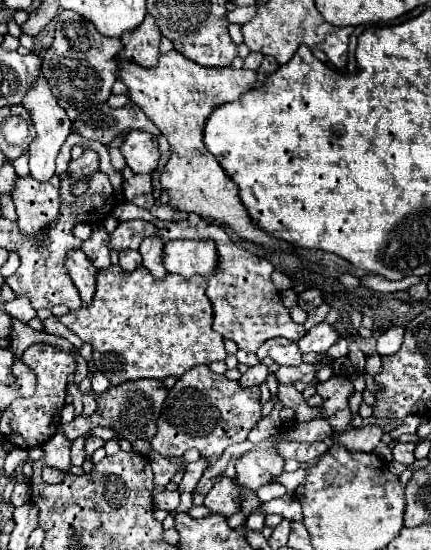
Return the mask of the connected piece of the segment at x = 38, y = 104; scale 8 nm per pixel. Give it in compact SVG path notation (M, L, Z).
M43 75L35 81L35 87L25 95L23 105L31 111L33 127L37 131L33 143L29 145L29 171L31 171L33 179L39 179L41 183L45 183L55 175L55 157L57 157L61 145L65 143L65 139L71 133L71 121L65 115L65 111L57 105L57 99L53 97L53 93L51 93Z

